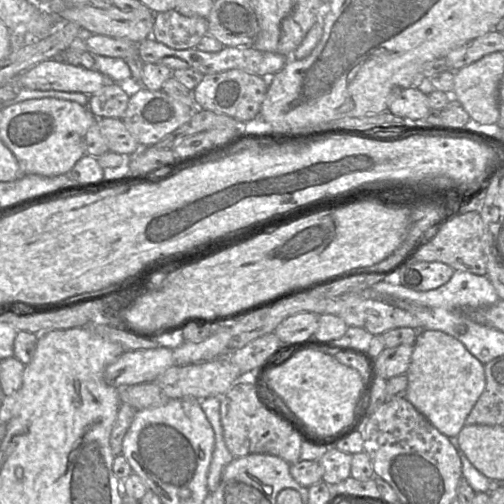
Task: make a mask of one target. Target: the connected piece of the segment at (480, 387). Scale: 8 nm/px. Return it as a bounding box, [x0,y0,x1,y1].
[406,330,486,437]

